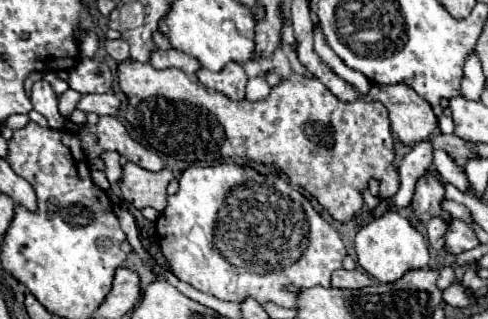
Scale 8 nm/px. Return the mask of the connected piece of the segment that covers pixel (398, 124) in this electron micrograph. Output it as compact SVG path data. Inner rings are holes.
M399 83L399 85L371 85L369 95L365 95L369 101L381 101L389 109L389 119L391 119L391 129L397 133L397 137L405 145L415 145L421 141L427 141L429 135L437 129L437 117L431 109L431 105L421 99L411 87Z

